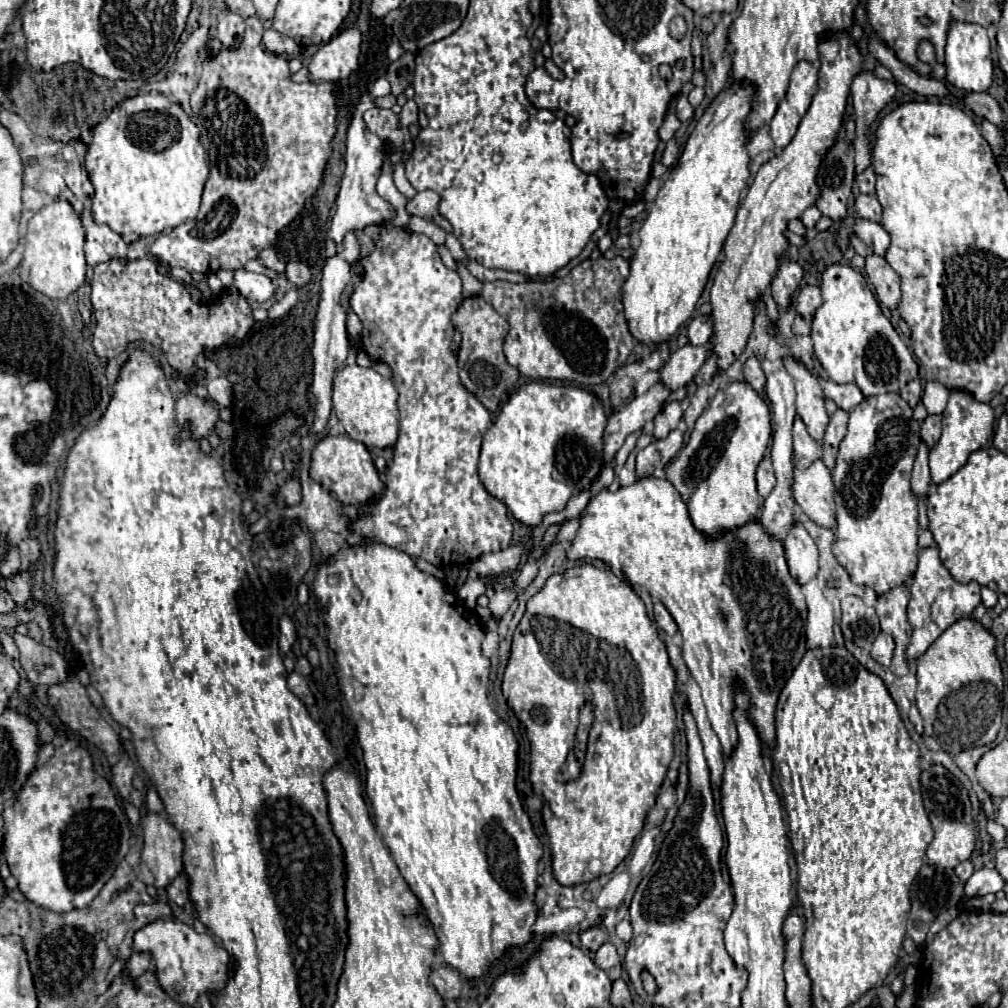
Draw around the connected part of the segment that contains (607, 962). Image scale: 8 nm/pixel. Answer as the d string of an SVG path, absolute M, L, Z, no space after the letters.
M605 942L597 954L595 954L595 964L609 976L611 982L621 978L621 960L617 956L617 950L611 942Z

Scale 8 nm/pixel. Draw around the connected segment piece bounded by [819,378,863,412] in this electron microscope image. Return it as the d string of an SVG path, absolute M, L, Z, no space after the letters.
M819 378L819 382L821 382L825 398L833 400L837 404L837 408L841 408L845 412L853 410L863 400L863 394L855 384L843 384L841 386L841 384L835 384L831 380L821 380L821 378Z

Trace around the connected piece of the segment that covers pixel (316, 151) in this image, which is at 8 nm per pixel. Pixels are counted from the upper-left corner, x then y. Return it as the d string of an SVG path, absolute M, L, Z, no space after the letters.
M247 18L245 20L247 28L245 28L245 36L241 46L235 52L219 52L215 58L203 62L203 74L199 80L197 90L191 94L191 108L193 108L193 122L199 126L201 130L201 144L205 148L207 154L207 164L209 164L209 180L205 184L205 192L203 192L203 202L201 202L201 210L197 214L197 218L169 230L163 232L155 244L149 248L149 254L155 256L161 262L167 262L171 268L179 266L185 270L197 270L203 274L211 274L217 270L235 270L235 268L243 268L249 260L255 260L265 248L269 248L273 244L273 240L277 238L277 234L301 212L303 204L307 198L313 196L313 192L317 190L317 186L321 184L321 176L327 164L327 158L331 154L331 138L335 134L335 116L337 116L337 108L335 108L335 98L333 98L333 84L331 82L321 82L321 84L313 84L313 82L305 82L299 84L291 78L289 72L289 62L283 56L277 54L269 54L263 50L261 46L261 36L263 36L263 24L259 18Z

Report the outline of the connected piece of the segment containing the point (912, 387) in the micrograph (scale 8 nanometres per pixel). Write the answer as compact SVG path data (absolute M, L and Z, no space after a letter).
M911 380L905 388L901 388L901 396L911 404L917 406L917 402L921 400L921 392L923 392L923 384L919 380Z

